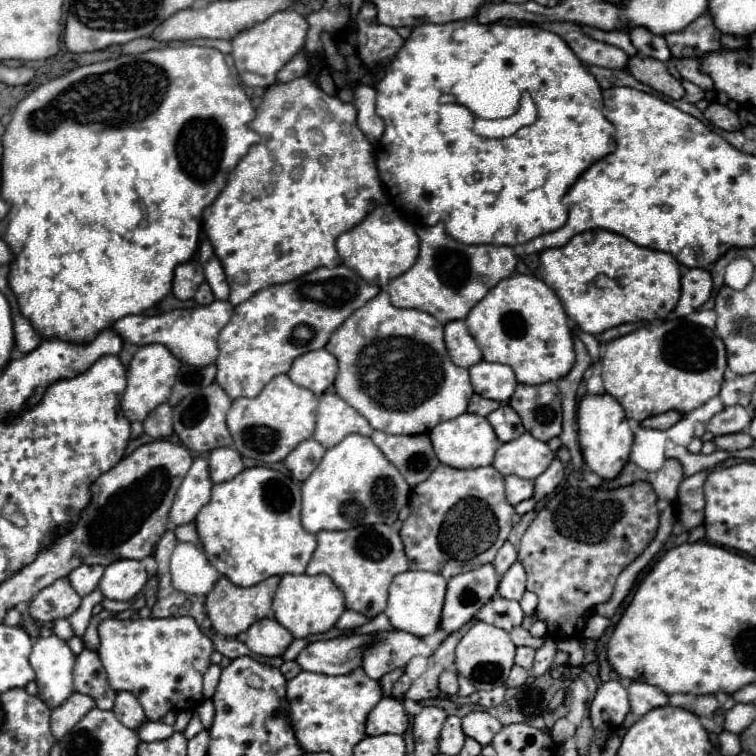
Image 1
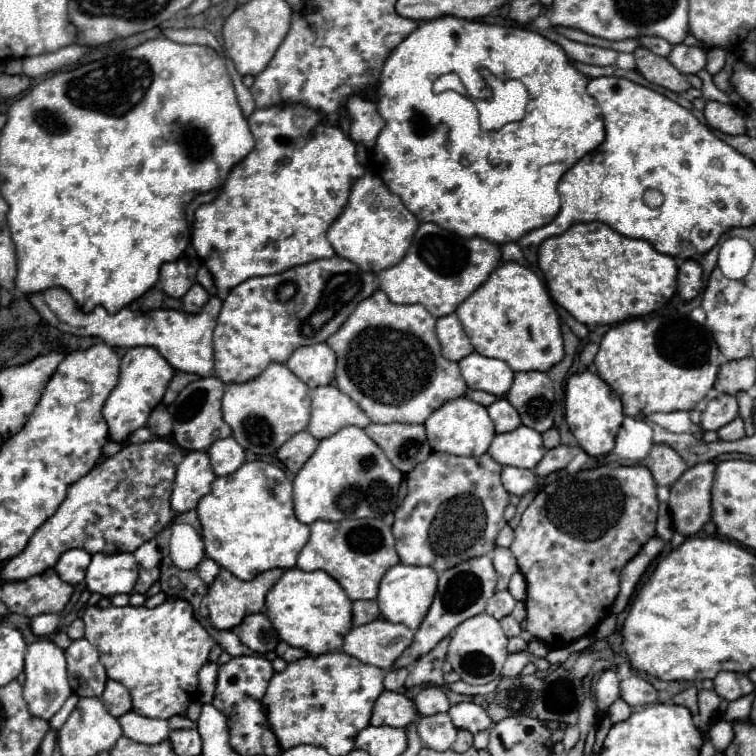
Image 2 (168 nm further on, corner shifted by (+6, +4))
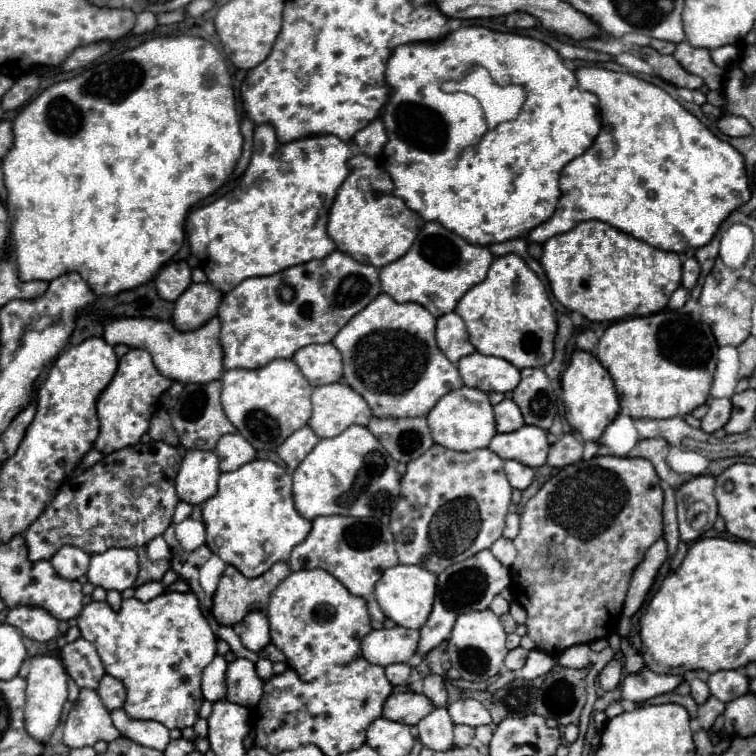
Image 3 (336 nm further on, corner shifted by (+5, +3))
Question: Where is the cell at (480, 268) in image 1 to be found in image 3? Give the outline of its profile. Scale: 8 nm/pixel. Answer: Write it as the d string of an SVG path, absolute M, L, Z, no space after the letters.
M426 222L418 232L412 248L380 270L382 292L392 296L396 302L422 304L432 316L454 312L460 298L476 284L486 278L486 272L494 256L486 246L466 242L462 236L442 228L438 222Z

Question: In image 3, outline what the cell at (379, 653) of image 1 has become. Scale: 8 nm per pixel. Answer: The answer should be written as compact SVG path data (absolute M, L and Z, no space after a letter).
M402 626L394 628L380 628L372 630L360 640L360 650L362 658L366 658L370 664L378 666L390 666L396 662L408 662L418 644L418 630L408 630Z

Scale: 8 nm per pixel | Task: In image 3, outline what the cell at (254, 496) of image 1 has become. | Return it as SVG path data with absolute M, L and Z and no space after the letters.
M252 460L234 472L220 474L218 492L202 506L202 520L206 526L206 546L246 578L256 578L276 562L286 562L292 548L298 546L312 528L312 522L302 518L294 508L290 474L272 460Z

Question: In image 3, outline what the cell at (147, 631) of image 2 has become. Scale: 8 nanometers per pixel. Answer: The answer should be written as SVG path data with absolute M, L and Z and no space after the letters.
M166 592L150 602L140 602L136 598L122 600L120 610L112 610L106 602L90 602L78 616L78 628L82 638L90 640L106 668L106 674L118 678L126 686L124 710L136 720L156 720L166 728L186 728L194 726L198 720L198 706L202 704L200 678L202 670L216 656L216 636L210 630L206 618L198 608L194 592Z

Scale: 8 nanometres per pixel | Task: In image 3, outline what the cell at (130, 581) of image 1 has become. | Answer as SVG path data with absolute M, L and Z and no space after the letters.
M110 548L90 558L88 582L104 590L132 588L138 576L138 556L132 548Z

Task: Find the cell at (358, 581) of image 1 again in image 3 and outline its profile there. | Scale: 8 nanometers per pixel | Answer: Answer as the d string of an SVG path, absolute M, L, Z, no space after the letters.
M318 516L312 520L312 530L306 540L292 550L288 564L292 570L322 568L340 580L354 596L370 598L382 570L396 566L398 556L394 536L380 520L372 518L372 522L360 522L360 518L350 516Z

